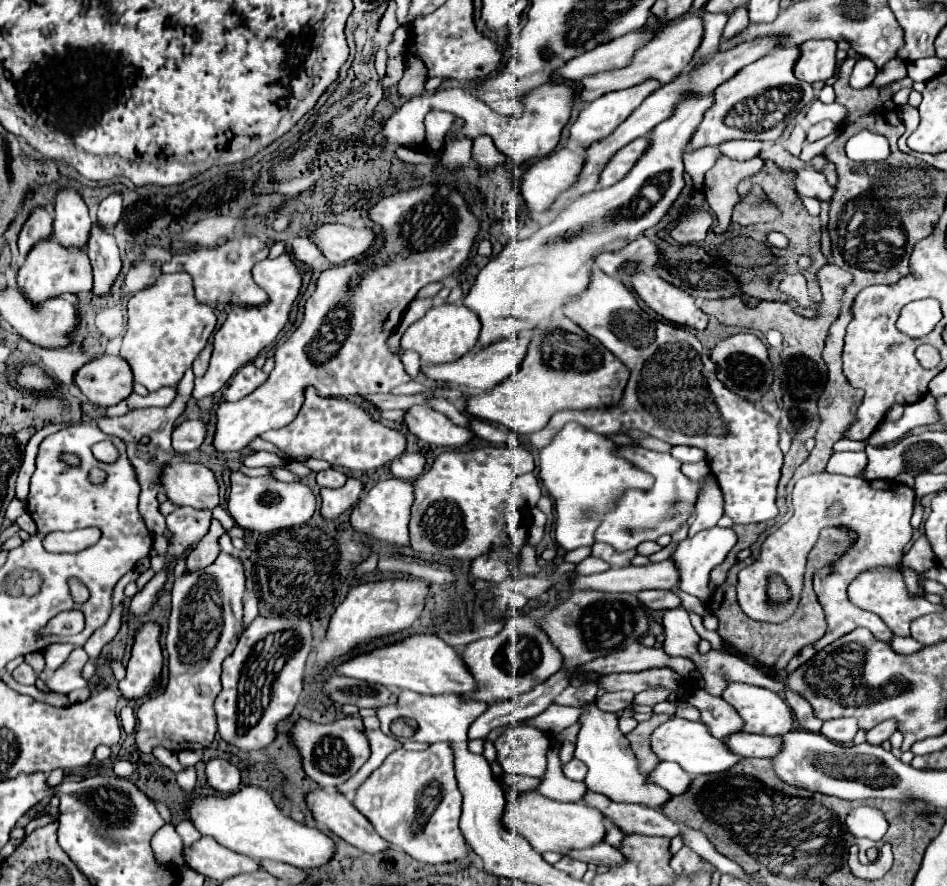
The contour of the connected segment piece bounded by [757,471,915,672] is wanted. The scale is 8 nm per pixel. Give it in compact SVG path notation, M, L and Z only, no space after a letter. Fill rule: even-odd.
M827 471L805 476L797 480L793 488L793 504L795 504L795 514L791 516L789 522L785 522L779 530L769 534L763 544L757 560L773 560L773 574L779 574L779 560L795 560L795 562L805 562L809 550L813 548L819 532L825 526L839 526L851 530L857 540L853 548L847 552L847 556L839 558L831 568L823 568L815 574L813 588L819 598L819 602L825 606L825 616L831 616L831 630L817 640L815 644L803 648L801 652L795 654L795 658L789 662L787 670L795 670L801 666L805 660L815 656L821 648L837 640L839 636L855 630L855 628L869 628L875 638L883 640L885 644L891 644L893 632L883 624L883 620L867 610L857 608L849 596L847 596L847 586L851 580L855 580L861 572L869 568L893 568L901 570L901 558L907 542L913 536L913 528L909 524L911 514L913 514L913 502L915 502L915 492L913 488L907 488L895 480L891 482L871 482L865 478L849 478L849 476L831 474ZM829 500L837 500L843 506L843 514L837 518L829 518Z

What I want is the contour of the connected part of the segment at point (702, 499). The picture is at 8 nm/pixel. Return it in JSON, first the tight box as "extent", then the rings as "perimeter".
{"extent":[689,484,724,536],"perimeter":[[[707,484],[697,500],[697,520],[689,528],[689,536],[695,536],[701,530],[713,528],[723,516],[724,498],[717,484]]]}

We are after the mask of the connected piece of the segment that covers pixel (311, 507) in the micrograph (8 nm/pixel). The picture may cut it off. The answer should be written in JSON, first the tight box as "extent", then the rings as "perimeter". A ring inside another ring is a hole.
{"extent":[229,470,315,534],"perimeter":[[[231,470],[229,514],[239,528],[259,534],[269,534],[281,528],[293,528],[311,520],[315,512],[315,496],[303,482],[279,482],[271,476],[247,478],[239,470]]]}

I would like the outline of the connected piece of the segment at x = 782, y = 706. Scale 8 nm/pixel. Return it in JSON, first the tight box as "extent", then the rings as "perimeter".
{"extent":[723,682,793,736],"perimeter":[[[727,682],[723,700],[743,718],[743,730],[749,734],[781,736],[791,730],[793,714],[781,696],[767,688]]]}

